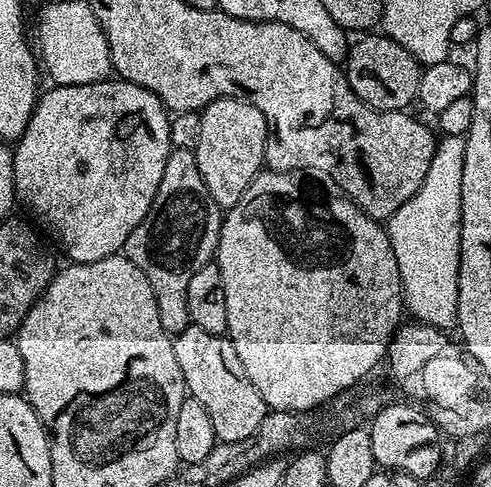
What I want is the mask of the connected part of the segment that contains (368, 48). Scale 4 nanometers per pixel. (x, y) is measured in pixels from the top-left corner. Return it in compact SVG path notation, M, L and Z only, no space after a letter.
M373 35L358 36L361 38L358 41L356 38L350 44L349 56L343 62L345 78L351 91L355 91L355 95L359 95L359 99L363 99L363 103L372 109L392 113L408 110L408 105L417 101L422 65L402 45L389 37L369 36Z

